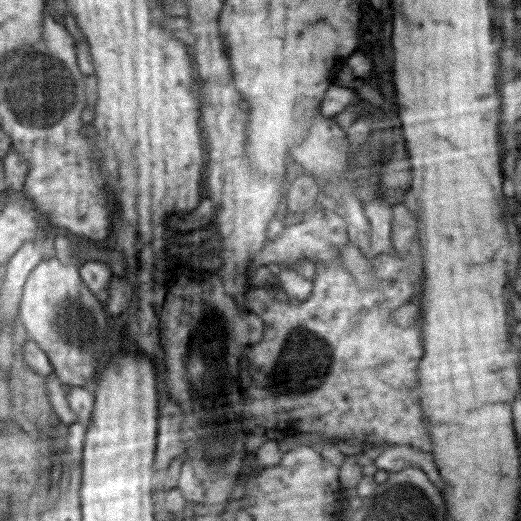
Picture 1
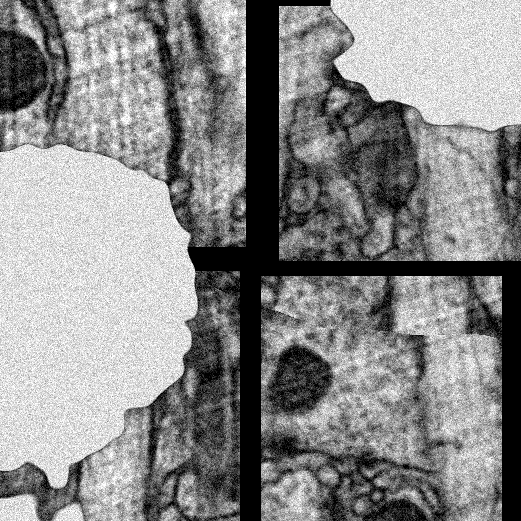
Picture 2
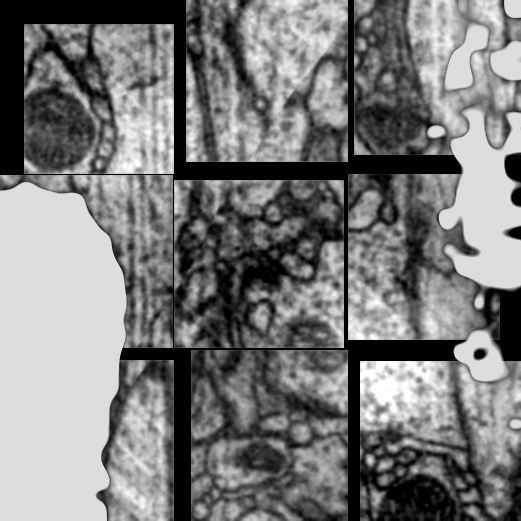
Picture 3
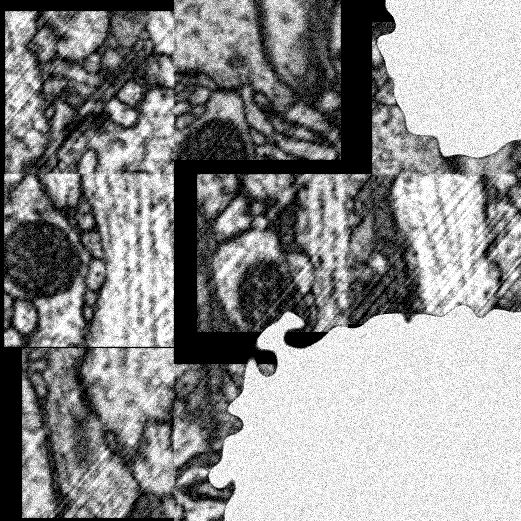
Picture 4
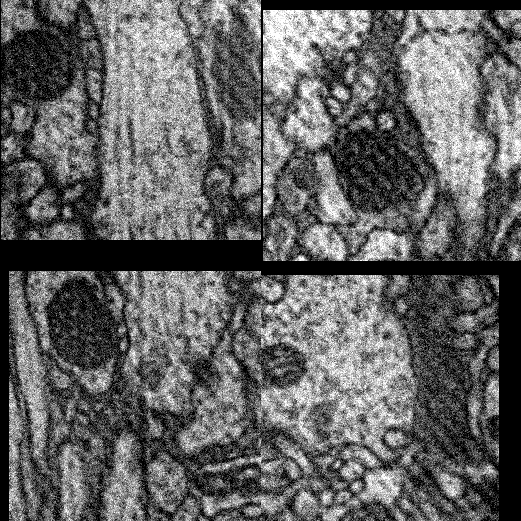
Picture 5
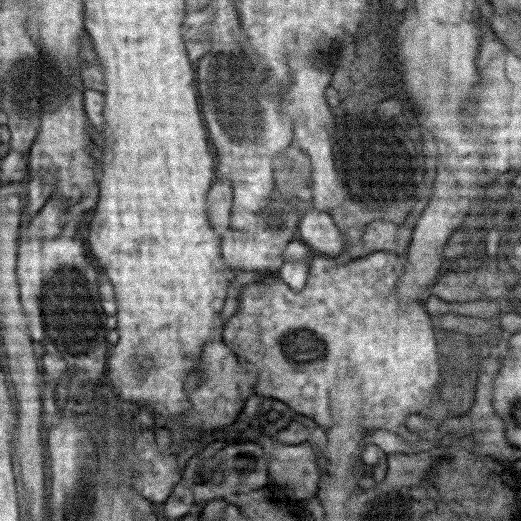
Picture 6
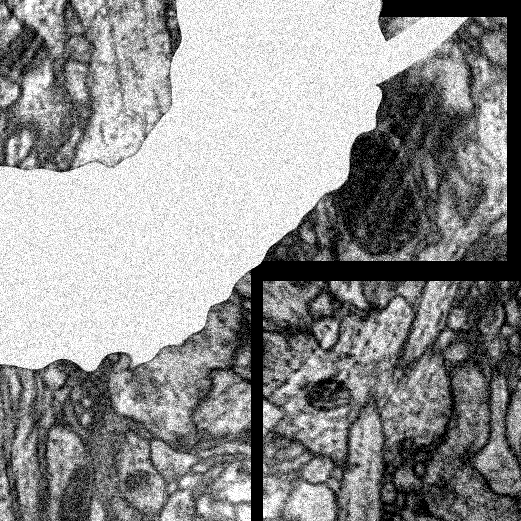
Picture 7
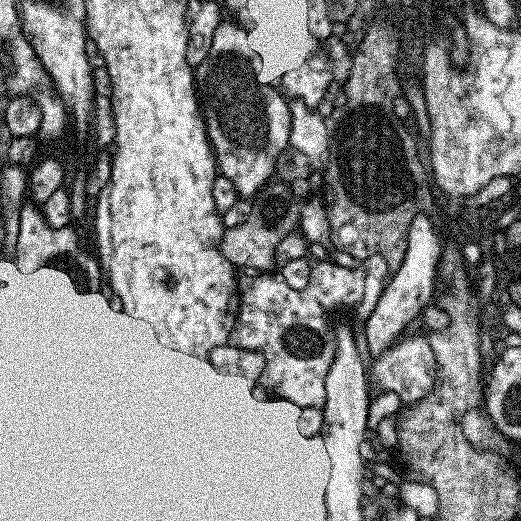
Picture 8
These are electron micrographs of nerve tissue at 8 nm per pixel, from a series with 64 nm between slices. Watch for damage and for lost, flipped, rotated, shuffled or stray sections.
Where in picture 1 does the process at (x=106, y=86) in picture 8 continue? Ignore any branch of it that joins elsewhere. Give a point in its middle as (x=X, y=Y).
(x=82, y=50)

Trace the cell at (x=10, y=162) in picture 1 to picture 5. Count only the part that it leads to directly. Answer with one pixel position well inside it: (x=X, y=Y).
(x=23, y=117)

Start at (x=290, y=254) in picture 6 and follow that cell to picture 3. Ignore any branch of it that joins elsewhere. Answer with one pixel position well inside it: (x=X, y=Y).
(x=307, y=249)

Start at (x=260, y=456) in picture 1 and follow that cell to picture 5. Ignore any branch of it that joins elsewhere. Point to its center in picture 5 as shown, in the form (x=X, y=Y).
(x=261, y=452)

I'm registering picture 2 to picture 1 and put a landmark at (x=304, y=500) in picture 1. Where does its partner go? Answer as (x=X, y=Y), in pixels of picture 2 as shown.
(x=301, y=520)

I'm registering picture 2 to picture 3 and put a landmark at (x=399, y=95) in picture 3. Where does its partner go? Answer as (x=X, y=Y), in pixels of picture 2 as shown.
(x=386, y=133)

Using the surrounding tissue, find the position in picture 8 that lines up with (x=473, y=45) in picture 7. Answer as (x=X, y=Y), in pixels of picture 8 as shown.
(x=479, y=17)

